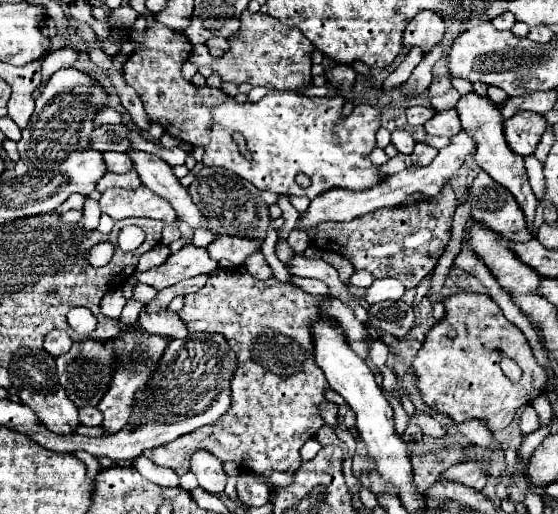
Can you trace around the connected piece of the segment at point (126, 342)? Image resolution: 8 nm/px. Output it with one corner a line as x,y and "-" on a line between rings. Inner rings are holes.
135,330
135,332
127,332
121,338
117,338
115,344
117,344
117,372
113,374
111,388
107,390
105,398
97,406
103,414
101,428
103,428
105,436
117,434
125,426
125,422
129,420
129,402
133,402
133,390
141,388
149,380
149,374
153,374
153,370
157,366
155,362
159,362
169,340
161,338
161,336
153,336
145,330
141,330
141,332

